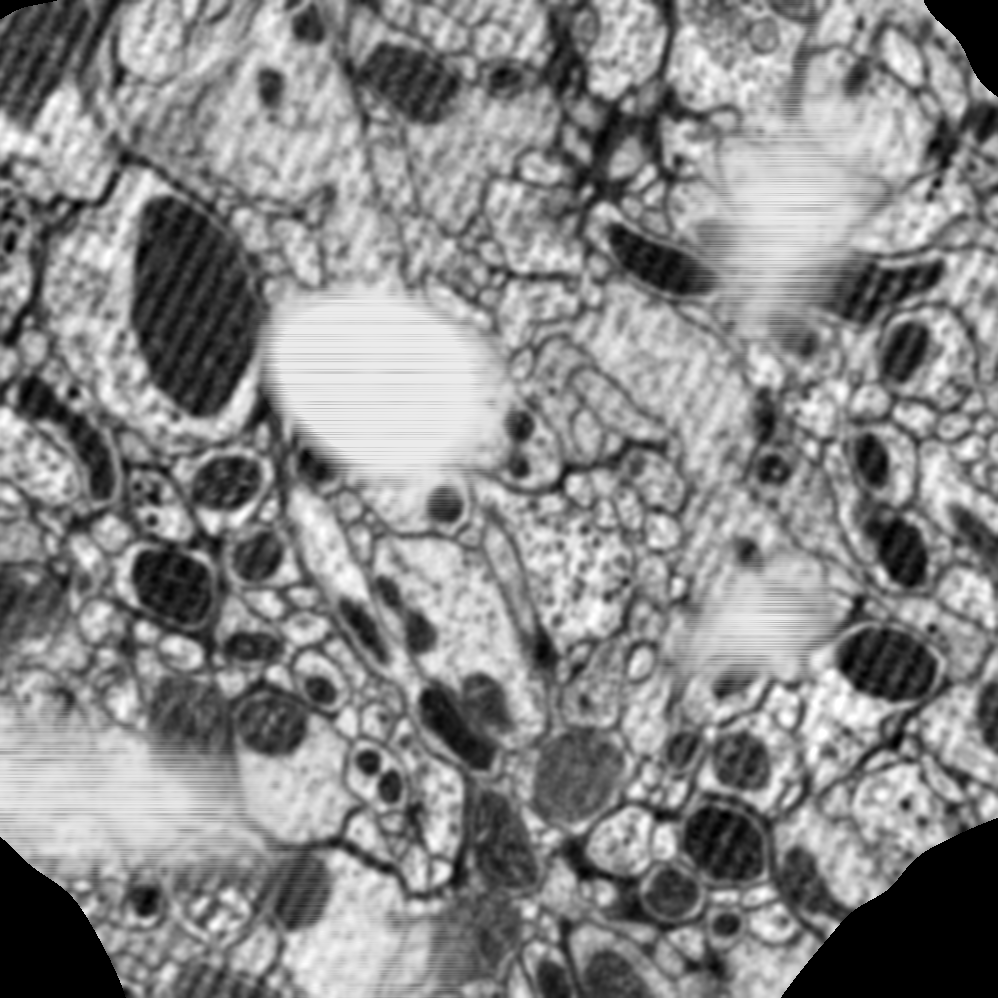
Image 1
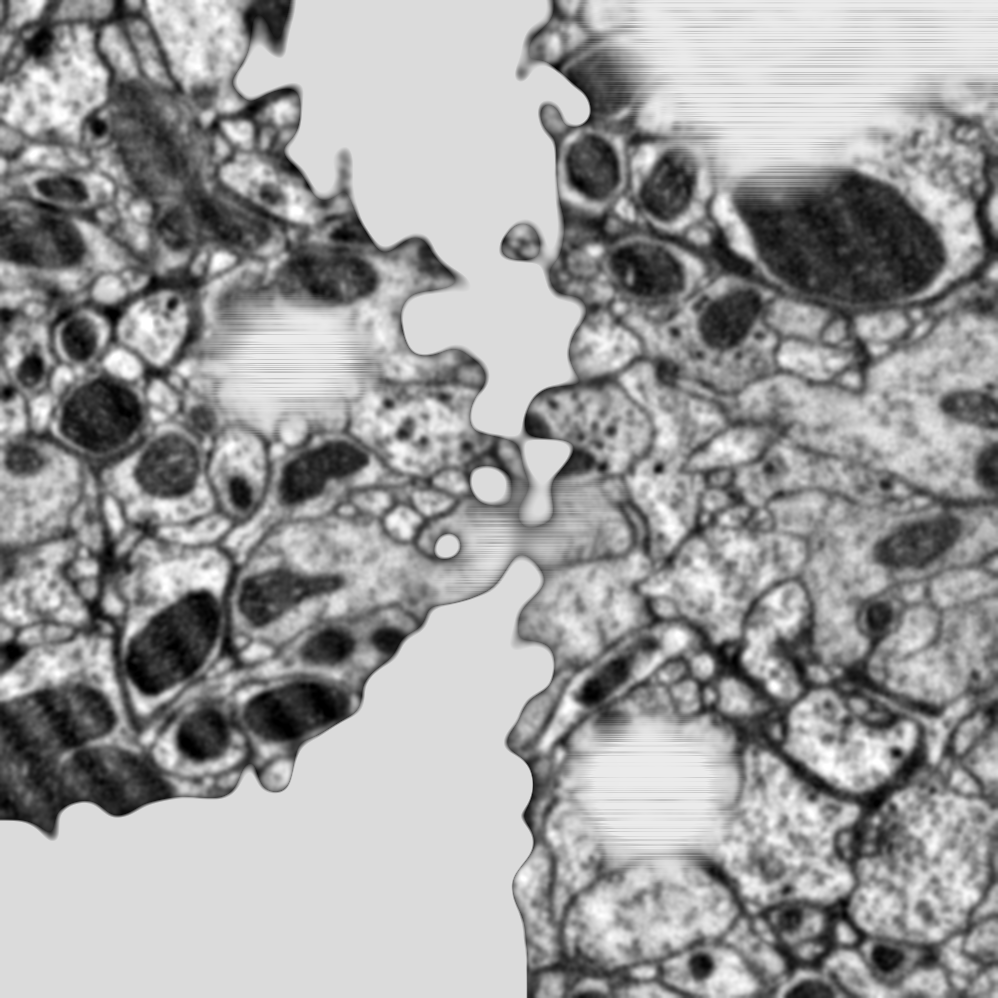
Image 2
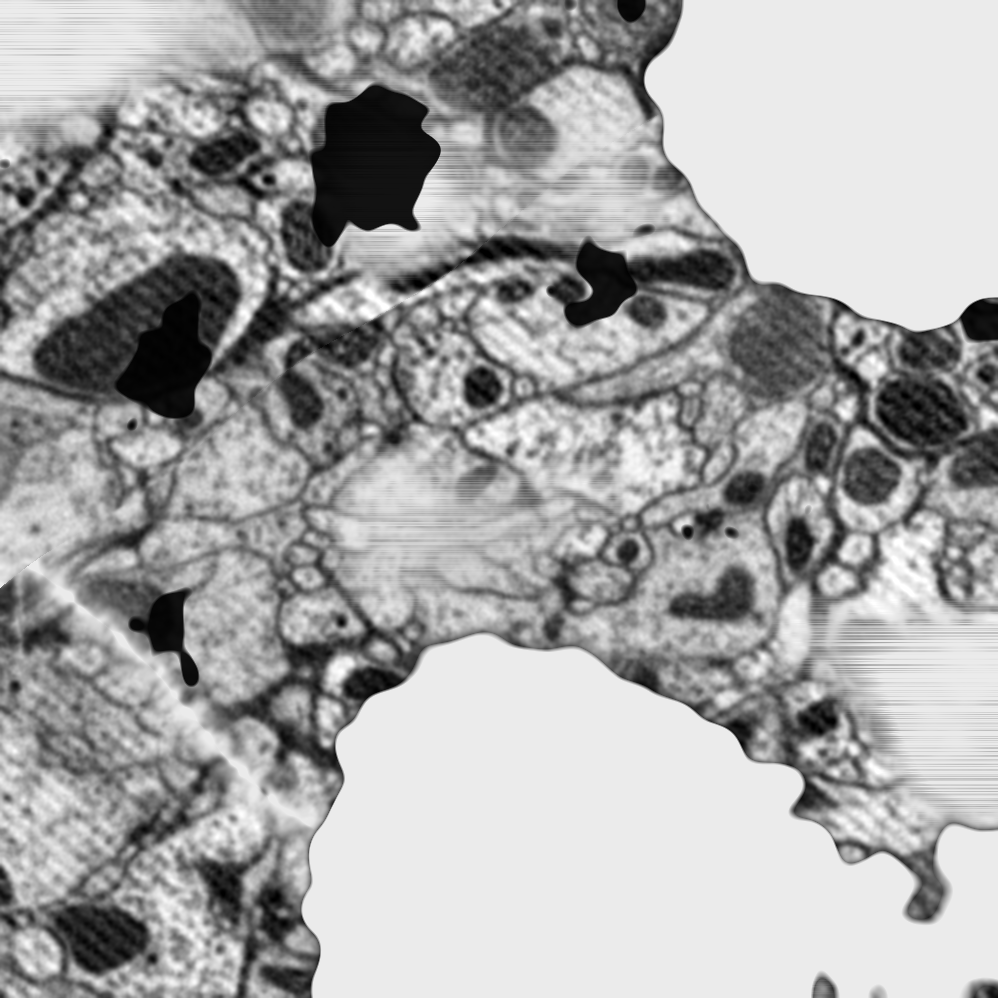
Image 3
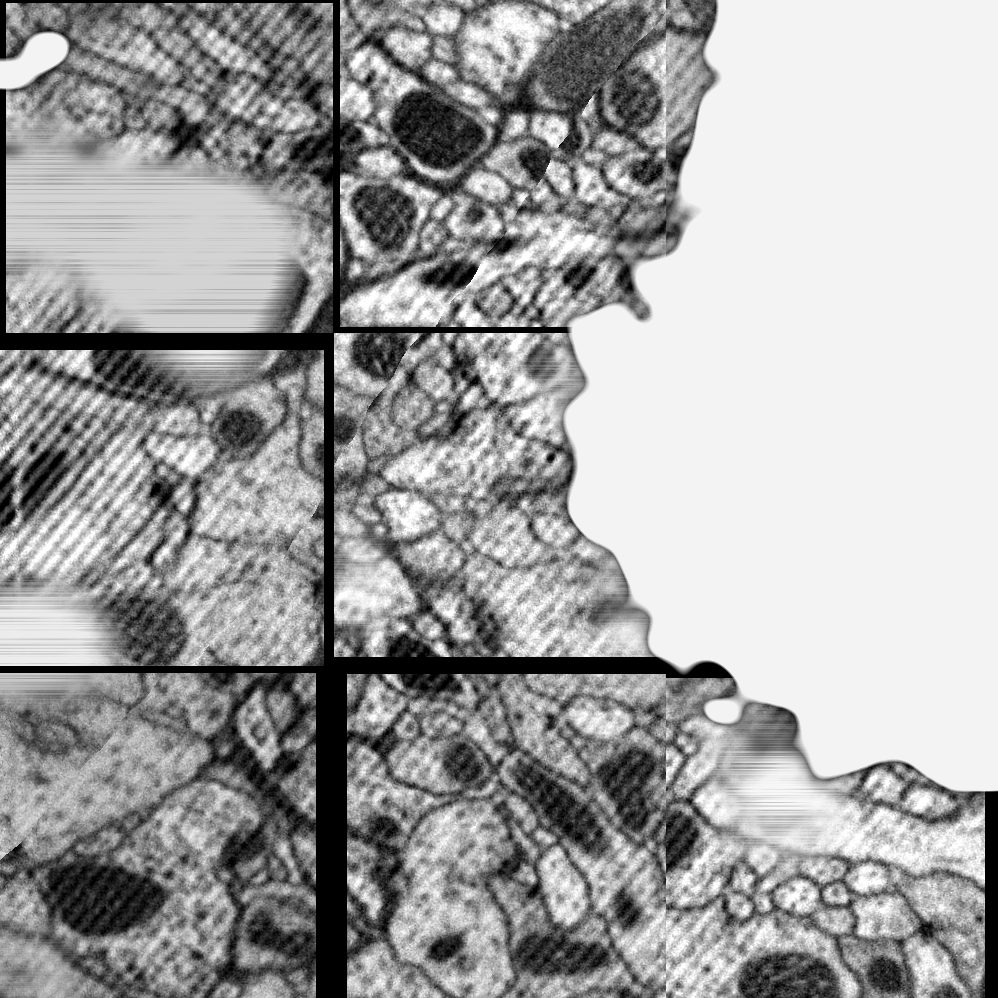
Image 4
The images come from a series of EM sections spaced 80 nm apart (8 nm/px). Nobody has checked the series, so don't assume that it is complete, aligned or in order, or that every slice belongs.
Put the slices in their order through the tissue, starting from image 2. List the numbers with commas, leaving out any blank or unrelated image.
2, 1, 3, 4

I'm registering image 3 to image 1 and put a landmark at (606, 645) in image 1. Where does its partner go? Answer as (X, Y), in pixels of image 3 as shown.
(695, 437)

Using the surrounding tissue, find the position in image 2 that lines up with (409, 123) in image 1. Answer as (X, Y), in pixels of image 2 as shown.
(886, 517)

